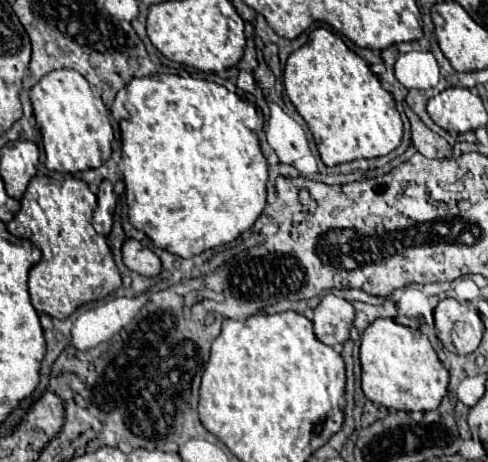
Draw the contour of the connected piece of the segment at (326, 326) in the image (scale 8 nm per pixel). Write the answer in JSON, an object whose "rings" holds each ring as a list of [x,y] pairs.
{"rings":[[[328,293],[314,309],[314,333],[322,343],[338,347],[350,337],[354,317],[356,309],[350,301]]]}

